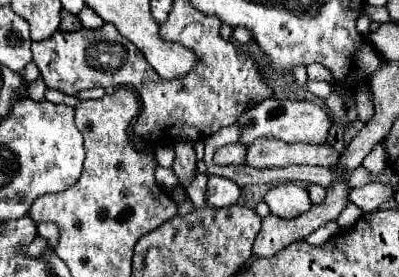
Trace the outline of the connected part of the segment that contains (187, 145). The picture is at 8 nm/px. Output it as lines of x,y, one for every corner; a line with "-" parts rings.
176,142
174,144
174,172
184,186
196,172
196,154
194,142

